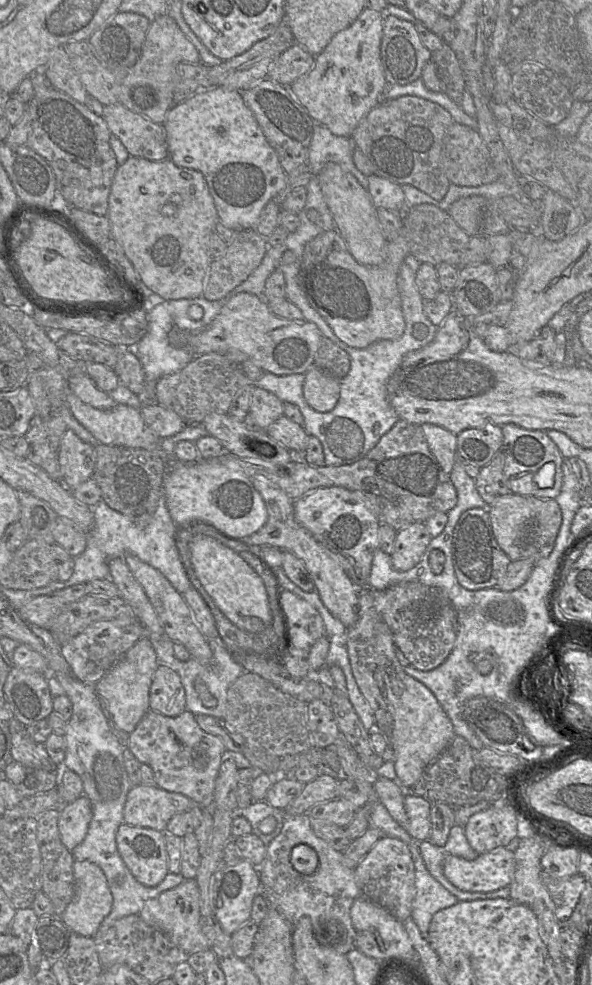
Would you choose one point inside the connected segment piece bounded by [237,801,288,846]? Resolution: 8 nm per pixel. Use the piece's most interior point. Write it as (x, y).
(266, 821)

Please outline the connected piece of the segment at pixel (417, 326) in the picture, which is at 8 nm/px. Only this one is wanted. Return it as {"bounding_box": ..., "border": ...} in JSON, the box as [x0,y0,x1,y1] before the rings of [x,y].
{"bounding_box":[255,262,438,466],"border":[[[403,262],[398,274],[398,290],[405,330],[398,339],[378,340],[363,349],[346,345],[351,365],[349,372],[340,380],[339,399],[331,411],[317,412],[306,402],[303,395],[305,374],[275,375],[265,372],[255,382],[255,386],[273,393],[282,402],[299,408],[304,418],[302,427],[322,444],[325,466],[342,466],[360,460],[400,419],[388,401],[387,382],[404,357],[430,343],[438,329],[423,311],[424,299],[417,289],[415,277],[416,270]]]}

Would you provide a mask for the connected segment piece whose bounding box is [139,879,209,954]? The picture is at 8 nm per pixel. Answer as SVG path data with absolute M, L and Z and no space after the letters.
M196 879L185 880L173 889L145 902L139 916L149 925L163 931L170 940L187 954L209 948L201 925L200 893Z

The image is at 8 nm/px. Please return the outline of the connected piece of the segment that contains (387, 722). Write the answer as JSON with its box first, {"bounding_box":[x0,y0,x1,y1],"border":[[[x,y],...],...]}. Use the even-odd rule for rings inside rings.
{"bounding_box":[347,582,458,747],"border":[[[419,582],[401,583],[385,590],[367,586],[360,589],[358,619],[347,630],[348,658],[355,682],[374,715],[375,729],[387,736],[390,747],[393,717],[374,678],[377,667],[374,625],[377,622],[385,622],[388,625],[396,648],[410,666],[420,671],[431,671],[440,666],[454,648],[458,614],[442,590]]]}

